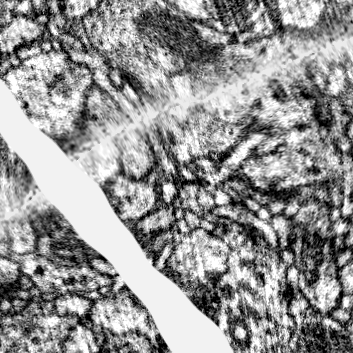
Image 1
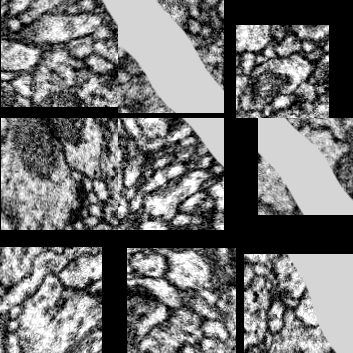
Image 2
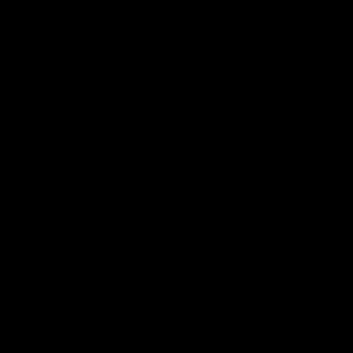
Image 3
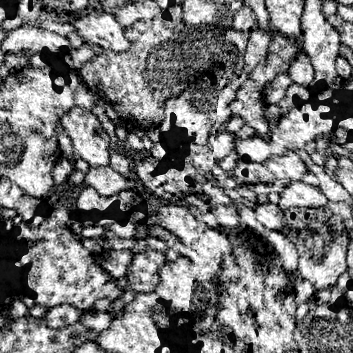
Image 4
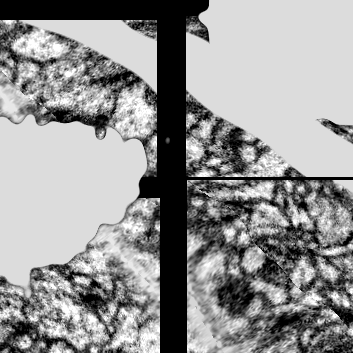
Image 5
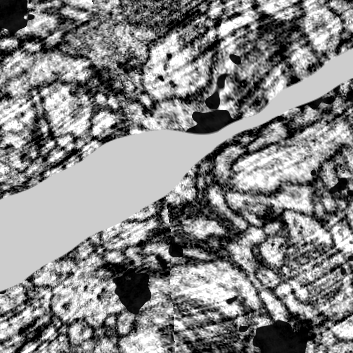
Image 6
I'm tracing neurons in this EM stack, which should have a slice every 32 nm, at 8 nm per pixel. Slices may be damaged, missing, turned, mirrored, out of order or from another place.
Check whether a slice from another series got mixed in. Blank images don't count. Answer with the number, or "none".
none

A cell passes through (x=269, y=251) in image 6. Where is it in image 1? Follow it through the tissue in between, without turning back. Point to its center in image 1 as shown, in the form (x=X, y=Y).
(x=283, y=226)

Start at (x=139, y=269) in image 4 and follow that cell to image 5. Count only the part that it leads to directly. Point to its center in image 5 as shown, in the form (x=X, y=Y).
(x=127, y=327)

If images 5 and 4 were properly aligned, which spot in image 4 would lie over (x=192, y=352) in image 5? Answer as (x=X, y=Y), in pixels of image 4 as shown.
(x=201, y=272)

